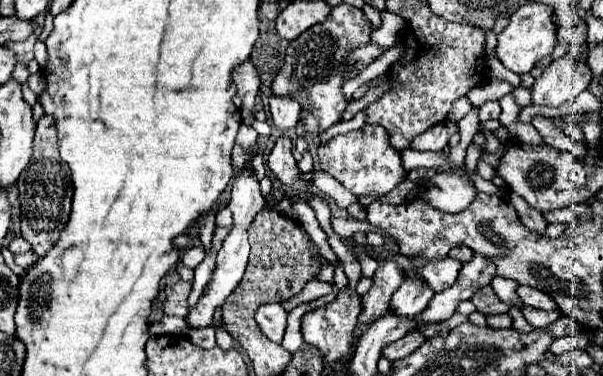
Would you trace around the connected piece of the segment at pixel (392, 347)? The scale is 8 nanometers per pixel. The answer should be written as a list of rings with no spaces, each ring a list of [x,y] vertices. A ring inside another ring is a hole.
[[[419,330],[409,332],[409,334],[407,334],[407,336],[403,336],[401,340],[397,340],[397,342],[393,342],[393,344],[389,344],[387,348],[383,348],[383,356],[387,356],[389,360],[405,358],[405,356],[409,356],[411,352],[415,352],[417,348],[421,348],[421,344],[423,344],[425,340],[427,340],[427,338],[425,338]]]

